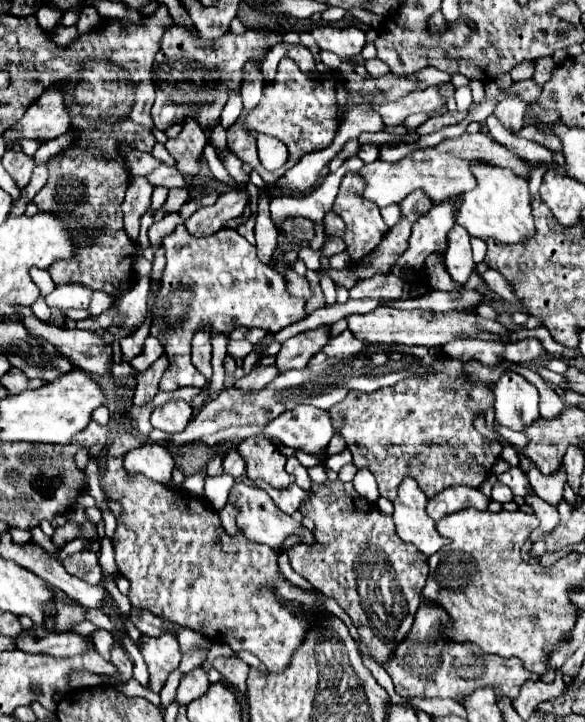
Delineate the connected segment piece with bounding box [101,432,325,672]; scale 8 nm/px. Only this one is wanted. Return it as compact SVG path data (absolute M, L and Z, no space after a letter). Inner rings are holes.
M117 434L107 446L107 462L101 478L107 500L121 502L123 506L123 516L119 518L113 534L113 550L119 574L131 582L127 598L131 600L133 608L147 610L159 618L199 632L211 642L229 644L235 652L249 650L265 664L269 672L281 672L281 668L289 664L297 644L301 644L301 636L305 636L309 620L319 616L315 612L325 610L321 604L323 594L305 592L285 580L277 568L277 552L273 548L249 542L241 534L229 538L221 528L219 514L205 500L189 496L179 486L167 486L143 474L129 476L123 468L123 458L127 452L141 446L143 438L139 434ZM217 536L221 536L221 542L215 542Z

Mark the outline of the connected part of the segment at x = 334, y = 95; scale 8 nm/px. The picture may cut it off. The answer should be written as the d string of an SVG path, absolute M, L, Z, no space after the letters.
M283 58L279 64L279 70L277 70L277 82L273 82L271 86L265 86L261 104L255 110L251 110L249 114L241 114L239 120L227 130L227 144L239 160L253 166L261 174L261 178L267 184L271 184L271 172L267 172L261 166L251 132L255 130L261 134L269 134L269 136L275 136L281 142L285 142L285 146L289 148L289 160L285 164L285 168L291 168L305 154L319 152L331 144L331 140L339 128L341 114L347 110L347 104L345 104L347 96L349 96L349 92L345 90L339 74L335 76L335 72L333 72L333 74L325 74L321 78L319 76L311 78L311 76L305 76L291 58Z

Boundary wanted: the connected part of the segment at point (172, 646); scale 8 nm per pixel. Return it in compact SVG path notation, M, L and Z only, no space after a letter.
M163 630L157 637L143 635L141 653L145 656L145 664L149 668L149 690L159 692L169 678L169 674L179 666L182 654L176 632Z

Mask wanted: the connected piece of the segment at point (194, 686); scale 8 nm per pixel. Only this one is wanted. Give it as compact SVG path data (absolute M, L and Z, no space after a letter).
M195 668L189 674L185 674L181 678L179 690L177 690L177 702L179 704L189 704L191 700L195 700L197 696L203 696L209 688L209 678L207 672L203 668Z

